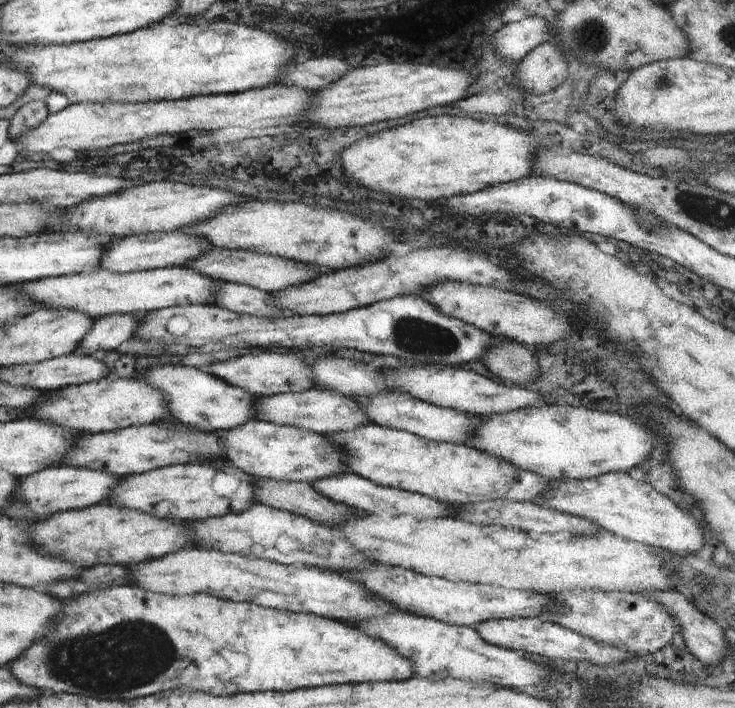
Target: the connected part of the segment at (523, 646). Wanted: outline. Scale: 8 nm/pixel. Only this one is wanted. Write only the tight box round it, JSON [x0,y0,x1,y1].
[475,617,628,664]

